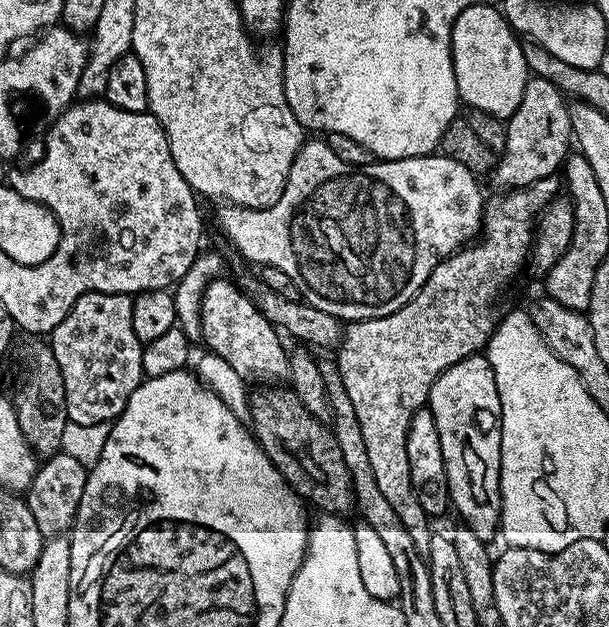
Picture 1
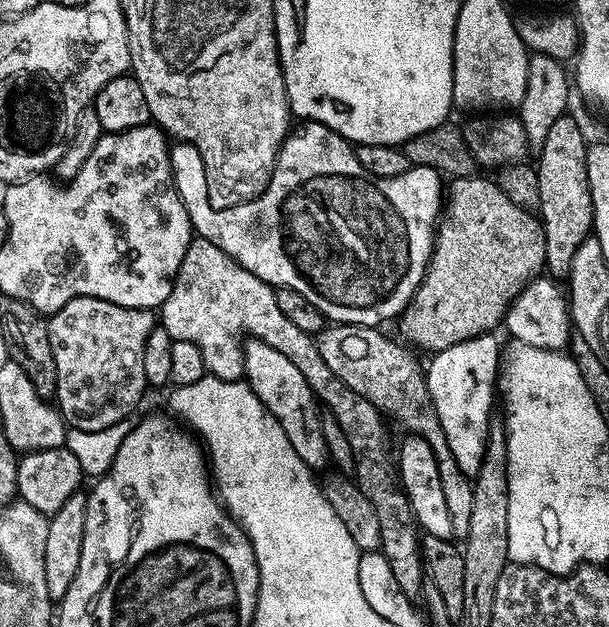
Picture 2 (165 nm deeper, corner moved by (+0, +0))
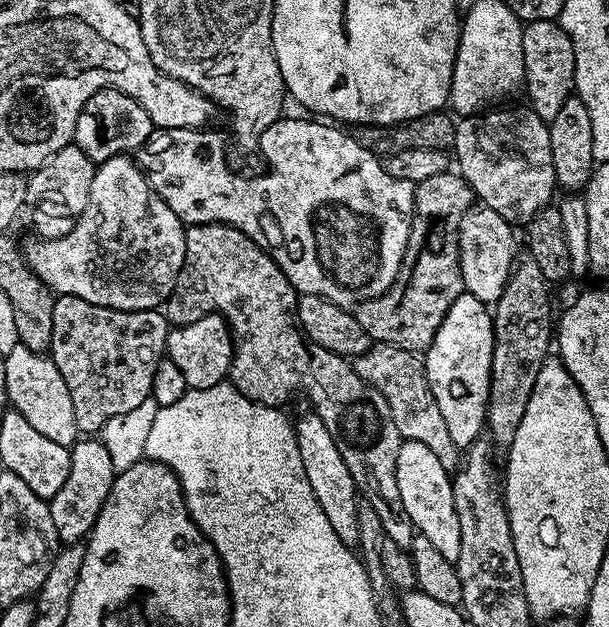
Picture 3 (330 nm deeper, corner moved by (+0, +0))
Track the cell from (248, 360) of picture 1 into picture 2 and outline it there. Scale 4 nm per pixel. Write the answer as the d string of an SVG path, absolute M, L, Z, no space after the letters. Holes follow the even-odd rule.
M245 339L242 344L244 350L244 375L252 393L266 406L266 410L282 426L290 446L298 453L298 458L306 462L306 466L313 470L328 468L326 438L323 437L322 412L311 386L302 378L302 370L286 358L286 354L278 354L274 346L266 346L261 340Z

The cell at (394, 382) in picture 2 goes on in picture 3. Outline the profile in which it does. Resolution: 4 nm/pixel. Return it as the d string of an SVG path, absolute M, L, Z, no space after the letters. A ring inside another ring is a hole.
M373 343L360 356L355 357L354 367L358 378L362 378L374 390L386 398L392 411L394 426L398 426L404 440L422 442L449 474L455 473L462 459L461 449L450 442L450 433L442 414L438 410L438 402L434 402L434 394L428 385L428 375L424 372L424 361L415 352L407 352L393 344Z

